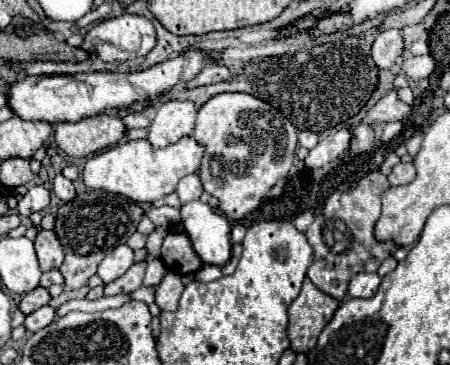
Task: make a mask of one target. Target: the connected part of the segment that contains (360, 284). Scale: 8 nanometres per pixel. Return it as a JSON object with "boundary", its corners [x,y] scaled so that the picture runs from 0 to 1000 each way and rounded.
{"boundary":[[[793,748],[776,775],[776,808],[820,819],[833,808],[842,775],[847,775],[847,759],[838,748]]]}

